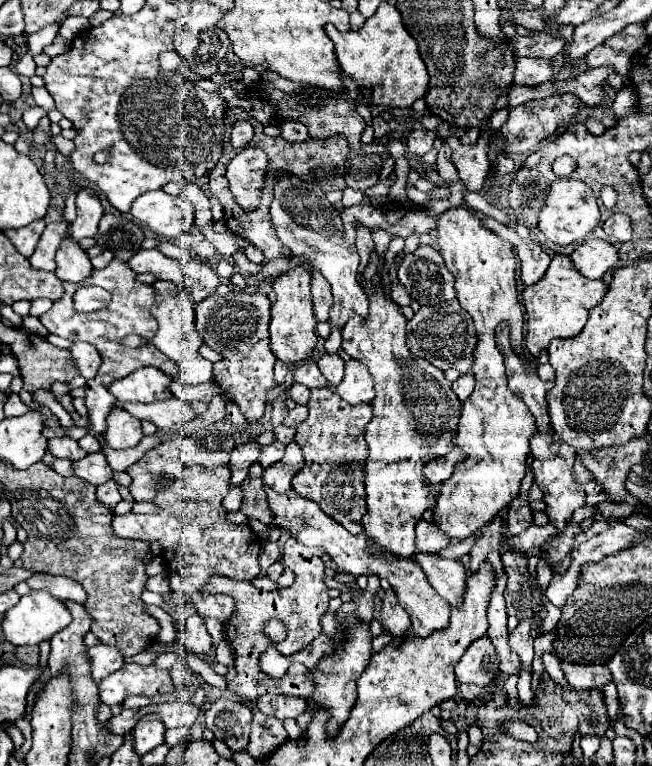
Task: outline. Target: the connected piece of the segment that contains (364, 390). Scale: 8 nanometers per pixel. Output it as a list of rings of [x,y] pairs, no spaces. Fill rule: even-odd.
[[[349,360],[345,362],[345,376],[341,384],[335,388],[337,394],[349,402],[349,404],[361,404],[361,402],[371,402],[375,392],[373,392],[373,380],[367,372],[367,368],[359,360]]]

